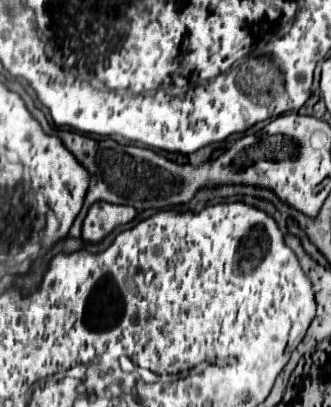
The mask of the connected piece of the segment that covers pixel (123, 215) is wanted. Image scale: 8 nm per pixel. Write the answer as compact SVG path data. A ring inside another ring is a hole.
M97 201L89 207L81 235L85 241L99 243L107 233L111 233L117 225L129 223L135 217L135 209L131 205L111 205L105 201Z

